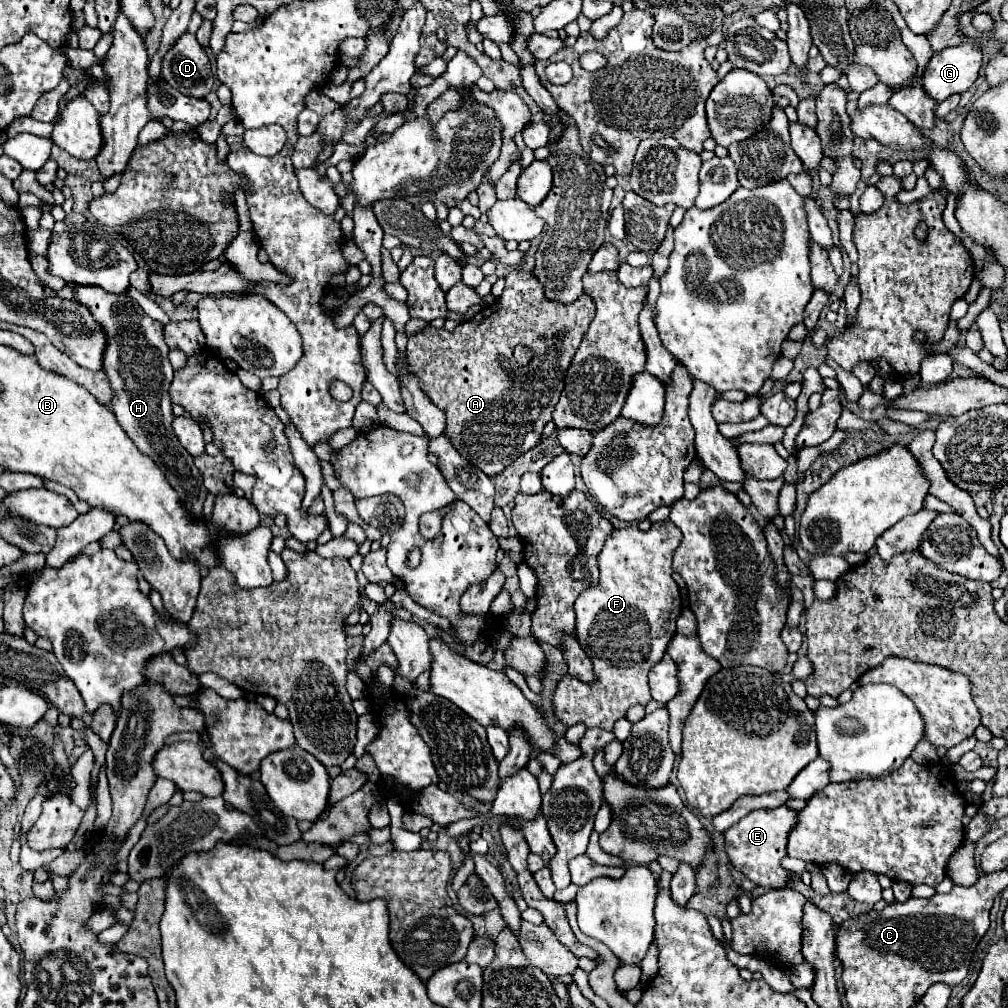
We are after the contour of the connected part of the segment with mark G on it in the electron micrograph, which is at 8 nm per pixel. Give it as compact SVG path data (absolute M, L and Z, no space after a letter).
M977 44L949 46L929 60L923 74L923 88L937 102L943 102L951 94L963 94L977 80L981 62L983 54Z

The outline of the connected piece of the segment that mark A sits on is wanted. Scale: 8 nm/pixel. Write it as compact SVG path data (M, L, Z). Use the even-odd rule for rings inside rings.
M511 270L505 278L503 294L491 306L481 308L471 320L461 322L453 332L425 326L411 334L407 342L407 368L419 378L419 388L425 396L445 412L445 436L455 450L469 464L483 470L489 478L495 478L521 454L539 444L543 426L551 420L551 412L559 402L565 372L593 318L595 304L587 294L573 304L559 304L545 298L533 274ZM517 350L529 350L531 360L519 364L515 358Z

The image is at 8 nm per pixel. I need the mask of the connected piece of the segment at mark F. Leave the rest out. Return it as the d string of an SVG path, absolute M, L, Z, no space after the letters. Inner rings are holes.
M655 522L647 532L639 528L623 528L615 530L611 538L607 538L603 550L599 552L599 572L601 580L597 588L585 590L583 596L575 602L577 614L577 640L593 662L593 670L597 680L593 686L587 686L579 680L565 680L559 684L553 696L555 718L573 726L583 722L587 728L599 726L605 730L613 730L613 724L625 716L625 712L635 704L647 704L651 700L649 692L649 670L663 658L669 640L675 636L675 620L681 614L681 596L679 586L671 578L671 558L675 548L681 544L681 530L673 522Z

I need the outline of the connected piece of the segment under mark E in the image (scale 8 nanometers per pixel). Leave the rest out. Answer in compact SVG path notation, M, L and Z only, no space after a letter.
M787 806L753 810L737 824L733 824L725 832L725 840L727 840L727 854L735 870L743 872L757 886L785 888L789 882L789 872L781 866L781 860L787 856L787 836L795 828L795 824L797 824L797 812Z

